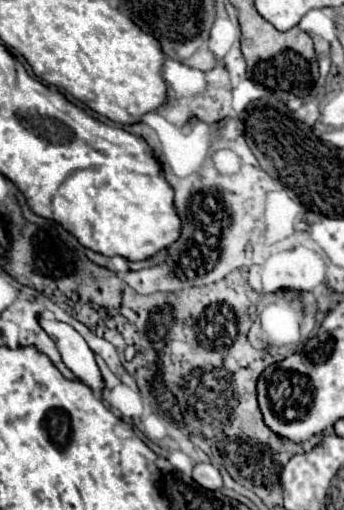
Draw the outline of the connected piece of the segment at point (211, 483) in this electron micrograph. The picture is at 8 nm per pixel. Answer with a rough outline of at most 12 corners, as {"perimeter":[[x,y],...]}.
{"perimeter":[[196,464],[192,478],[208,490],[222,488],[214,464]]}

